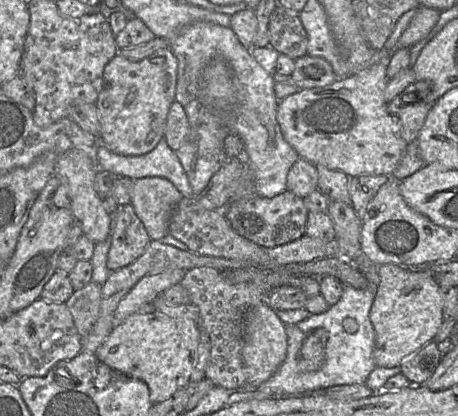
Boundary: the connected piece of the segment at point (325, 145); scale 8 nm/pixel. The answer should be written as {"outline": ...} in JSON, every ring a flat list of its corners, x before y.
{"outline":[[374,51,374,63,360,72,345,78,336,79,324,87,299,90,279,100,276,119,285,141,297,152,298,156,314,165,322,165,339,170,348,177,360,175,391,176,407,149,407,143,400,135,399,125,389,113,384,99,387,86,386,76,391,54,378,56]]}

